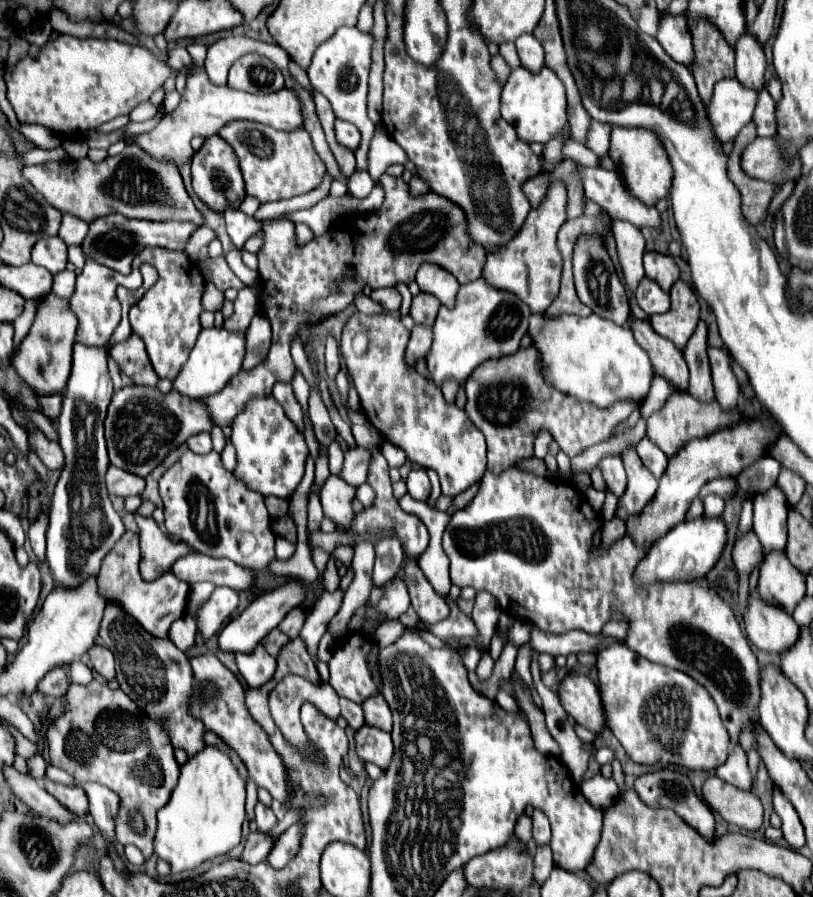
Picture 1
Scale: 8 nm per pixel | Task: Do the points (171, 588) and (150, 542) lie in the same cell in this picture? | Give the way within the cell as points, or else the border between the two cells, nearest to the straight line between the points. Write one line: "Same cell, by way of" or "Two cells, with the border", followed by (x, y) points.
Two cells, with the border (138, 533), (139, 546), (141, 551), (141, 559), (139, 564), (141, 578), (146, 581), (155, 581), (158, 577), (164, 576), (168, 571), (170, 571)

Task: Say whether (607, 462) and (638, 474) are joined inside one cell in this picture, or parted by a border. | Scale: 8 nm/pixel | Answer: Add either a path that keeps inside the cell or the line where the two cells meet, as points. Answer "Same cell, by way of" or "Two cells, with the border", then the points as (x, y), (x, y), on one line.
Two cells, with the border (619, 497), (624, 496), (628, 484), (628, 476), (625, 470), (624, 459), (622, 459), (620, 456)

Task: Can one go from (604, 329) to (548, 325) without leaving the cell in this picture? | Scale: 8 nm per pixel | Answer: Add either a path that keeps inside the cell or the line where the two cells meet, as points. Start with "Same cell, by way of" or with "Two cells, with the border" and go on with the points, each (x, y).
Same cell, by way of (575, 344)

